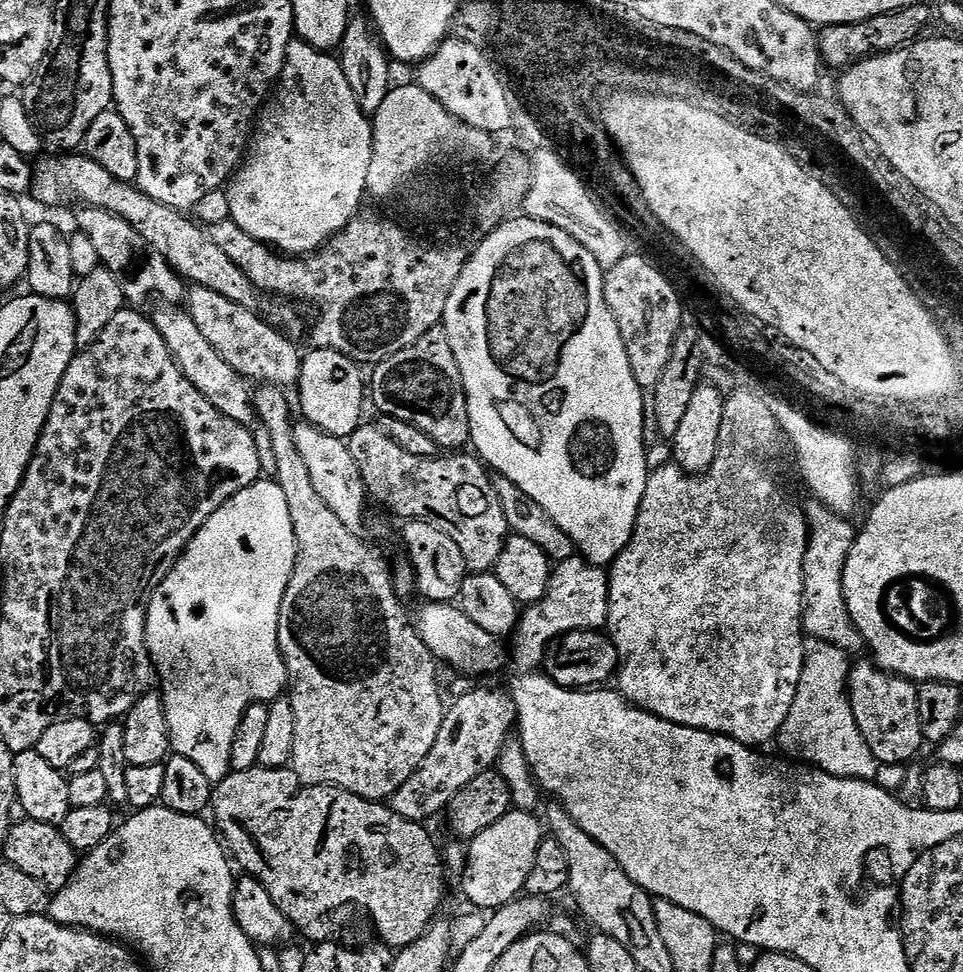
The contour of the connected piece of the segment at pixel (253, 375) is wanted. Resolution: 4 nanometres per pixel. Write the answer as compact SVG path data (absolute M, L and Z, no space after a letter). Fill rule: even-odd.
M195 286L187 289L186 311L194 326L202 330L206 342L210 342L210 346L218 350L220 357L245 380L260 380L256 382L261 385L275 384L285 390L295 389L299 385L302 352L296 349L294 341L287 340L279 332L281 329L275 323L267 324L259 316L259 311L238 306L238 302L230 302L230 298L222 298L222 294L214 290Z

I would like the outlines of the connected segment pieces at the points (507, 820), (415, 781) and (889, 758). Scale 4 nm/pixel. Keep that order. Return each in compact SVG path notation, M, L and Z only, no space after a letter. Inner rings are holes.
M513 810L502 818L498 818L498 822L494 822L494 826L482 830L482 834L475 836L467 845L466 863L462 873L464 892L468 895L469 902L472 903L469 905L476 910L495 910L506 906L521 895L527 889L530 870L534 870L534 854L538 854L538 846L545 835L541 817L539 820L532 812Z
M476 688L473 692L462 693L453 704L451 701L447 705L442 730L438 730L430 754L422 758L422 766L418 766L418 770L414 770L414 774L410 774L410 778L406 778L390 797L392 811L417 822L428 822L439 812L441 815L458 790L470 786L478 774L491 772L497 767L516 727L516 707L507 691Z
M867 662L858 663L851 669L848 677L847 693L849 702L852 703L854 718L857 719L858 728L862 732L869 746L873 748L874 758L882 764L907 765L920 752L920 747L925 747L926 741L922 734L922 726L918 722L918 688L911 680L904 676L895 676L893 672L885 672L879 664Z

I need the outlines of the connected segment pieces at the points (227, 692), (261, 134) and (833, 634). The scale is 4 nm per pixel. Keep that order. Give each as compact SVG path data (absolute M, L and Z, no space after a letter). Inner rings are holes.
M261 478L255 484L246 486L238 494L234 494L221 508L214 510L210 518L194 534L194 538L184 547L176 565L170 574L158 586L148 603L148 617L146 618L146 638L148 639L148 655L152 657L158 680L164 683L162 695L166 706L166 722L172 739L172 752L178 756L190 758L202 774L213 782L219 782L228 777L232 763L230 750L234 746L234 734L242 722L242 714L251 704L268 704L273 700L281 699L288 688L288 671L284 665L284 658L280 654L278 642L278 622L282 610L282 598L290 586L290 578L294 574L296 565L296 539L294 538L294 522L290 522L290 506L286 502L286 494L282 494L282 486L276 484L275 479Z
M293 38L286 46L286 62L280 79L274 89L274 95L260 109L257 116L250 143L246 149L247 159L236 169L226 191L230 202L230 219L243 230L250 234L250 238L261 240L269 248L290 256L303 258L323 248L332 237L337 236L355 216L361 215L360 203L366 200L368 187L366 174L370 174L370 158L372 157L372 121L369 113L358 106L358 98L354 98L354 90L350 90L350 82L346 82L346 74L342 70L339 59L335 55L320 52L299 38Z
M817 498L809 499L809 503L804 506L804 513L809 524L809 537L804 559L804 580L803 580L803 594L804 594L804 614L802 622L804 624L804 631L807 637L823 640L828 644L833 644L849 654L856 654L860 648L863 649L864 643L860 632L853 624L850 618L849 608L845 604L844 598L844 572L846 560L852 550L852 546L856 541L857 529L849 522L849 519L835 514L831 509L826 507Z

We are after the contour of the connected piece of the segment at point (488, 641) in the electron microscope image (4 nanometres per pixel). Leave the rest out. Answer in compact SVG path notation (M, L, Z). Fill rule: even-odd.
M431 602L423 605L425 608L420 612L418 619L418 631L426 646L432 651L437 661L449 664L468 676L488 676L496 672L504 664L506 654L500 650L501 641L497 637L486 634L482 626L470 622L466 614L455 603L433 604Z

